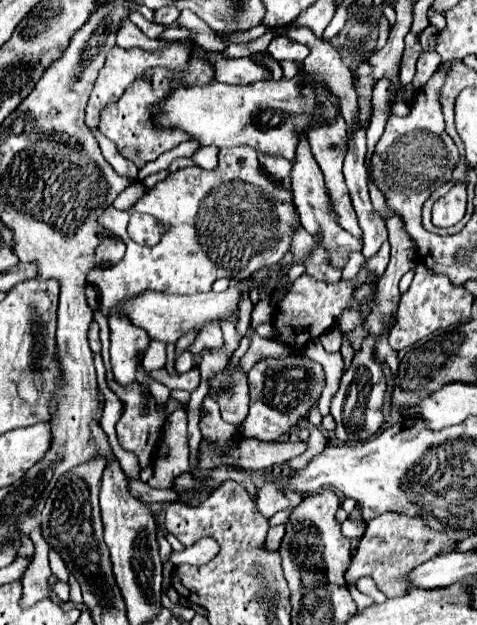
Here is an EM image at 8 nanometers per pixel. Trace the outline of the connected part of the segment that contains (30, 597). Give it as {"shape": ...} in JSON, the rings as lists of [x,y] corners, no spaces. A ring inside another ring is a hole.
{"shape":[[[36,527],[32,533],[32,541],[36,543],[36,559],[32,561],[32,567],[28,567],[22,585],[24,585],[24,593],[22,593],[22,607],[30,607],[36,601],[48,597],[48,577],[50,577],[50,567],[48,567],[48,543],[44,541],[44,537],[40,535],[40,527]]]}

